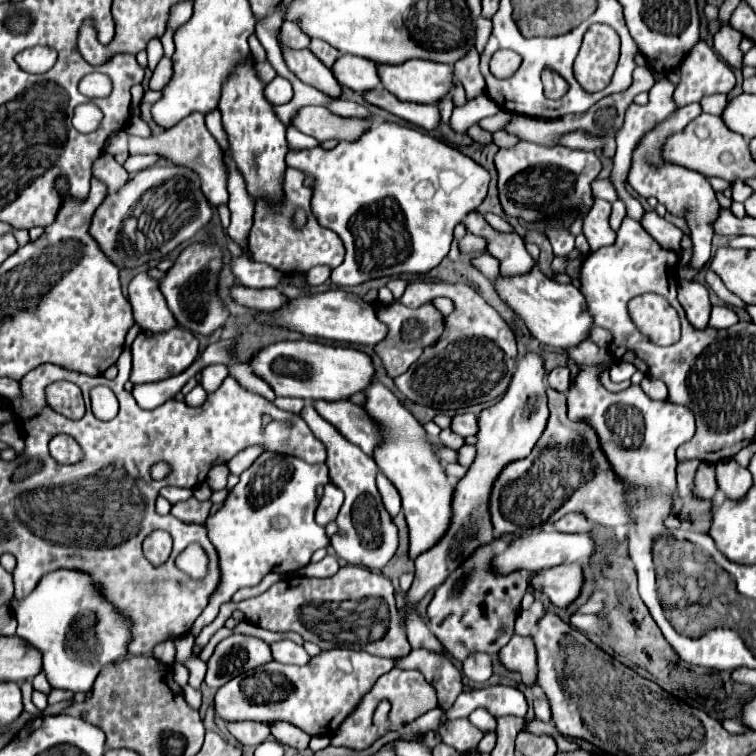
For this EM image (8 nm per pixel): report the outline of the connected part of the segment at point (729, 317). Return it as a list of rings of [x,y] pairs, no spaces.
[[[713,306],[709,320],[711,320],[709,326],[711,326],[711,328],[717,328],[717,330],[729,328],[729,326],[733,326],[733,324],[739,322],[737,314],[735,314],[729,306]]]

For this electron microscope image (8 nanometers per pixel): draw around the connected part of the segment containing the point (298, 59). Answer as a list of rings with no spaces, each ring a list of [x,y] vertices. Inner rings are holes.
[[[287,50],[283,52],[289,70],[305,84],[325,92],[331,98],[341,98],[343,88],[333,78],[333,72],[313,56],[311,50]]]

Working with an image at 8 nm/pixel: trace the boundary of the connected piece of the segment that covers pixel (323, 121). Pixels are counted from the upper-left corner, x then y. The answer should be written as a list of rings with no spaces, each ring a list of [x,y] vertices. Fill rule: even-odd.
[[[301,108],[291,124],[319,142],[353,142],[371,128],[373,120],[335,116],[327,108]]]

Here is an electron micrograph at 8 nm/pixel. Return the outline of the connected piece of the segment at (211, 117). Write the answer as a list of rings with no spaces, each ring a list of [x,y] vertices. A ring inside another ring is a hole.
[[[219,110],[207,112],[205,120],[207,120],[207,128],[209,128],[209,132],[215,136],[215,140],[217,140],[221,146],[225,146],[227,138],[225,138],[225,132],[223,132],[223,124],[221,124],[221,112],[219,112]]]

